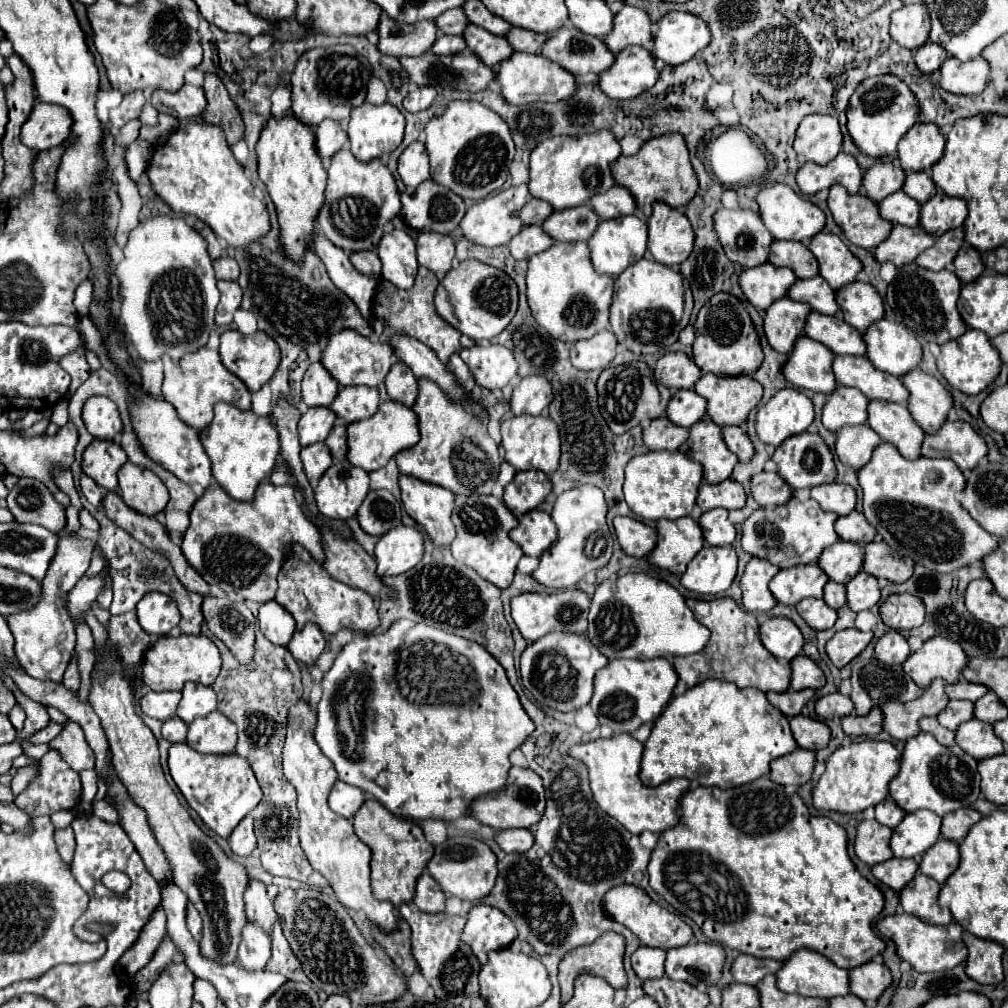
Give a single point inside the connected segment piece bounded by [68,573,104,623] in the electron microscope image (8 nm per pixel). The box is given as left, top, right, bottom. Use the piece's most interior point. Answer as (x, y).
(86, 590)

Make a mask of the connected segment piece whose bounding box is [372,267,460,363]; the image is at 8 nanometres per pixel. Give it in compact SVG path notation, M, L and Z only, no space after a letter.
M422 267L418 269L416 283L406 291L398 289L398 287L394 287L388 281L382 279L378 283L378 289L376 289L376 295L374 295L374 305L372 305L374 315L386 323L380 341L386 343L386 341L390 341L392 335L406 333L408 337L414 337L420 343L424 343L426 347L430 347L442 363L448 363L450 355L460 351L460 343L458 343L460 333L454 327L446 325L446 321L442 321L438 317L438 313L434 309L434 291L436 291L436 287L438 287L436 275L430 273L428 269L422 269Z

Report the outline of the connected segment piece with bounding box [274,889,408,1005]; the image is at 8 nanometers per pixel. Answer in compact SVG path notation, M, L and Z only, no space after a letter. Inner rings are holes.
M282 889L276 895L276 899L274 899L274 909L276 909L278 919L282 923L284 937L288 939L292 953L302 963L302 969L304 969L306 977L316 987L320 987L324 993L328 993L328 995L342 993L342 995L350 997L350 1001L356 1003L356 1005L390 1003L390 1001L398 1001L406 993L408 987L406 987L404 975L396 973L394 967L390 967L382 959L378 959L378 955L374 953L374 949L360 935L354 919L348 915L346 907L336 897L324 895L318 889L298 889L298 891L294 891L294 889Z

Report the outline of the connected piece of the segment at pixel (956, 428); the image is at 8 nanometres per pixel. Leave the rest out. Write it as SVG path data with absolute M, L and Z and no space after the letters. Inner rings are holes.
M946 419L946 423L936 431L936 433L930 433L924 437L922 441L922 455L924 457L946 457L946 459L952 459L962 471L966 469L974 469L974 465L986 457L988 449L986 449L986 443L984 439L974 431L974 427L966 421L960 421L960 419Z

